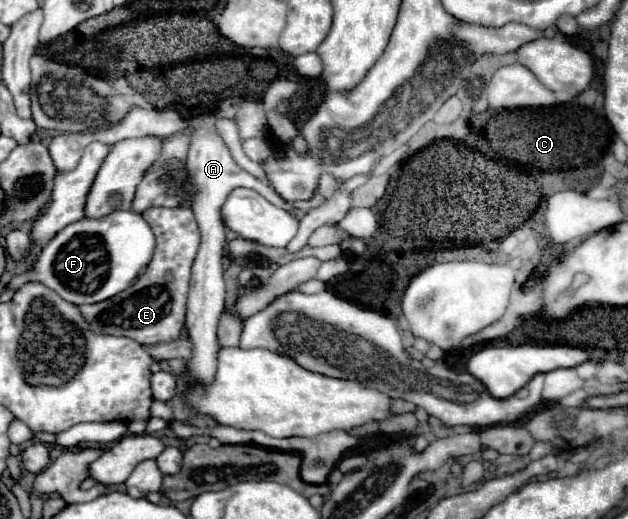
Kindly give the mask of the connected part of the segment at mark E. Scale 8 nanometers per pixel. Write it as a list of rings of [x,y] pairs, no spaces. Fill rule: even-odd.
[[[188,206],[148,208],[142,212],[142,216],[156,236],[156,250],[146,272],[128,290],[110,300],[80,306],[80,310],[96,332],[128,336],[140,344],[164,344],[178,340],[184,324],[190,270],[200,242],[198,222]]]

